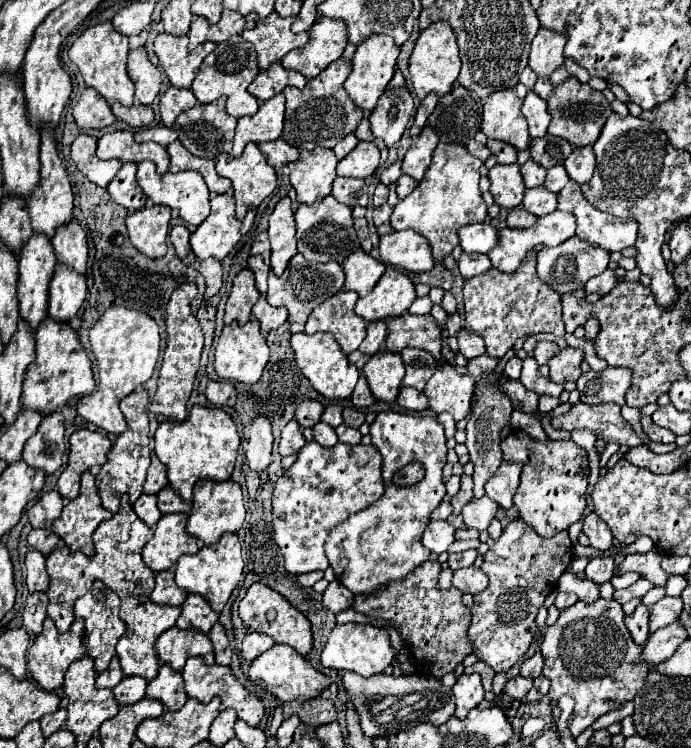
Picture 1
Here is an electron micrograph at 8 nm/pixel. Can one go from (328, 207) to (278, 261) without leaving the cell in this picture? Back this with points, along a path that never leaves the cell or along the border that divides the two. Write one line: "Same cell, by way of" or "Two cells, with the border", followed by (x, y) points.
Two cells, with the border (295, 212), (294, 217), (297, 227), (295, 236), (297, 239), (297, 250), (299, 252)

